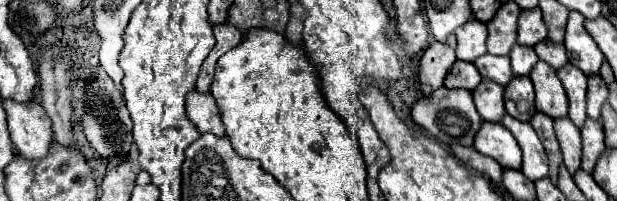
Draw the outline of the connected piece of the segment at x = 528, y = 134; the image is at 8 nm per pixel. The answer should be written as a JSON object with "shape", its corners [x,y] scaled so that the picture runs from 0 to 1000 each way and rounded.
{"shape":[[[817,577],[814,617],[830,657],[840,726],[846,736],[846,866],[862,905],[888,876],[888,776],[885,746],[869,677],[865,637],[856,607],[843,607],[830,577]]]}

